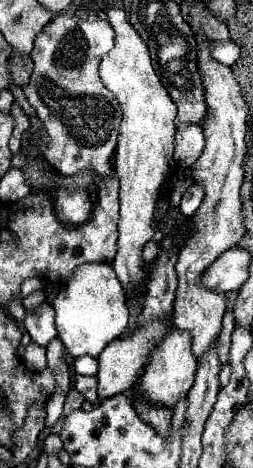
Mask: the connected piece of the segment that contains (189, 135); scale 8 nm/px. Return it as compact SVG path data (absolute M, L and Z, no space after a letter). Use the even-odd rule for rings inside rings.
M190 125L186 133L176 133L174 159L182 167L192 167L204 149L204 133L200 125Z

